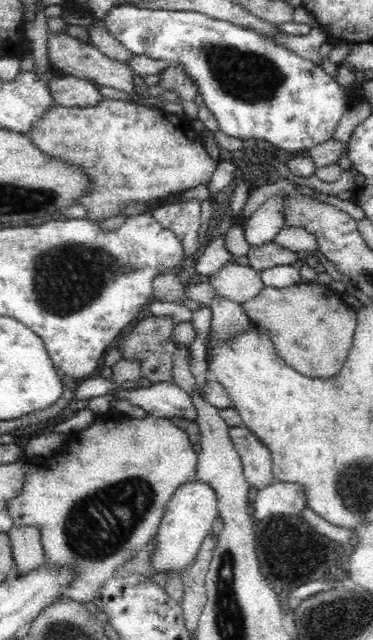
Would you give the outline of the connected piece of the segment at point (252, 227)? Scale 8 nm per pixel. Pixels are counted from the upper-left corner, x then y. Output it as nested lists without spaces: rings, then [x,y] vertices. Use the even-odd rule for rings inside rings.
[[[272,198],[258,207],[246,224],[245,237],[250,247],[260,247],[272,242],[278,230],[284,226],[284,215],[279,210],[285,198]]]

